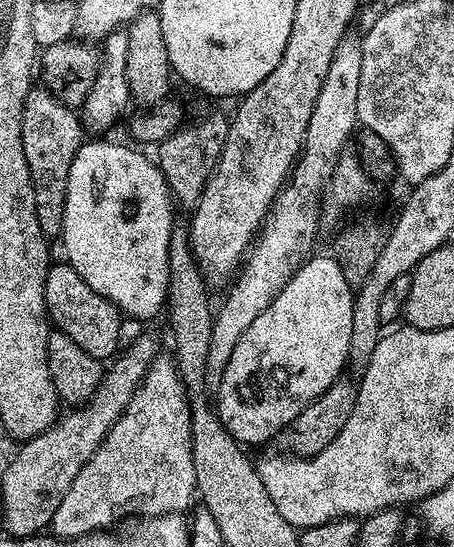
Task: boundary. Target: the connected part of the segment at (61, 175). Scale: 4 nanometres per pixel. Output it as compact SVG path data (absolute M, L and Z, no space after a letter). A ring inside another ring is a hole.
M42 86L28 92L27 99L23 101L21 146L25 150L25 162L33 182L33 206L37 206L37 222L41 222L43 235L48 238L63 235L69 166L73 166L77 150L85 143L85 130L80 117L70 111L74 112L55 93L48 92Z

